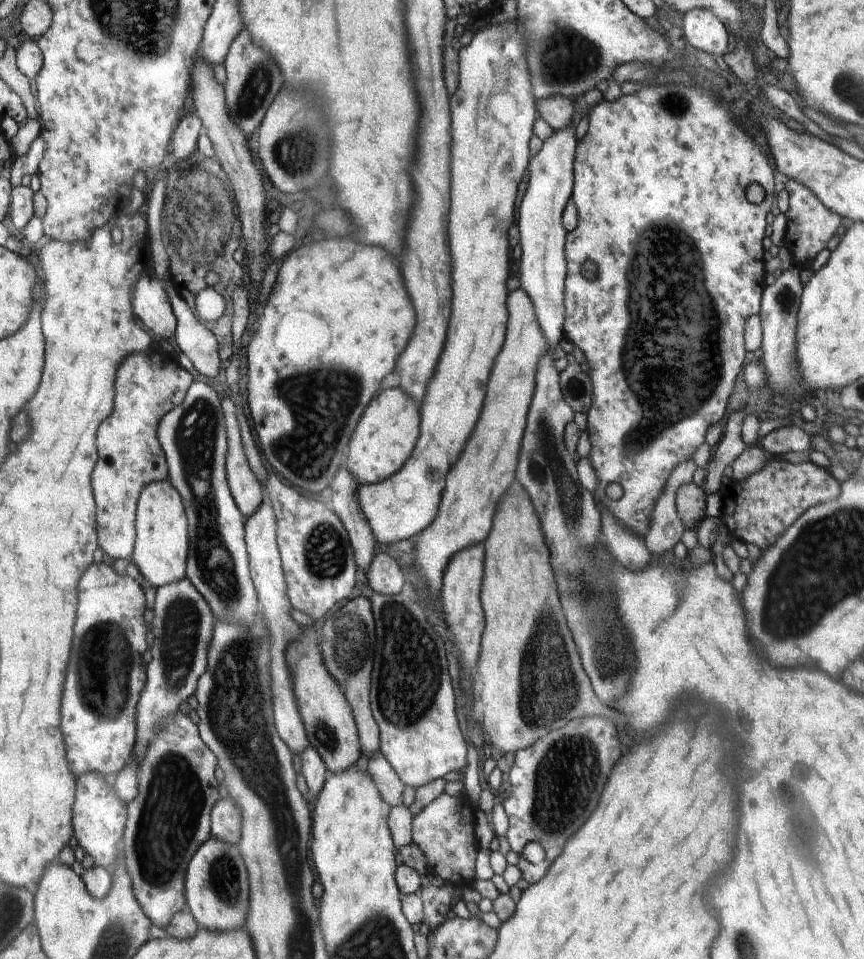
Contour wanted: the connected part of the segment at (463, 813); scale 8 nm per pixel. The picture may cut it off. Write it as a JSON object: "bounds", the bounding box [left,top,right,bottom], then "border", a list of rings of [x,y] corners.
{"bounds":[412,793,478,889],"border":[[[442,793],[420,813],[413,816],[412,826],[413,842],[418,844],[426,856],[428,875],[438,876],[444,880],[445,884],[452,884],[452,886],[460,884],[460,889],[462,889],[462,884],[472,882],[474,860],[476,860],[478,850],[476,850],[476,836],[474,836],[474,812],[470,812],[468,802],[464,800],[464,797],[448,796],[447,793]]]}

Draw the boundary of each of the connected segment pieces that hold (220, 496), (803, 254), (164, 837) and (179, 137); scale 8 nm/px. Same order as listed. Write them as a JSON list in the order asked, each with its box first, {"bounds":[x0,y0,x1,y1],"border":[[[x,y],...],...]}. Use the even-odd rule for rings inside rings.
[{"bounds":[160,381,258,625],"border":[[[196,381],[186,402],[161,422],[160,436],[169,458],[170,480],[182,493],[189,512],[191,549],[188,578],[206,597],[218,619],[252,625],[258,598],[248,570],[244,512],[229,483],[229,427],[224,399],[210,383]]]},{"bounds":[784,179,842,267],"border":[[[790,179],[786,183],[785,189],[789,194],[789,209],[785,212],[784,245],[793,255],[793,264],[804,267],[814,260],[818,252],[826,248],[830,238],[842,231],[842,217],[831,211],[825,204],[822,204],[812,191],[809,191],[803,184],[795,180]]]},{"bounds":[124,711,222,930],"border":[[[180,711],[167,719],[141,766],[141,793],[129,804],[124,852],[139,901],[154,924],[164,930],[177,914],[191,912],[187,898],[187,874],[198,850],[213,837],[213,810],[222,799],[216,776],[218,765],[218,755],[202,738],[200,726]]]},{"bounds":[174,113,205,160],"border":[[[187,113],[174,135],[174,160],[186,160],[190,154],[199,148],[199,138],[205,130],[203,120],[200,115]]]}]

